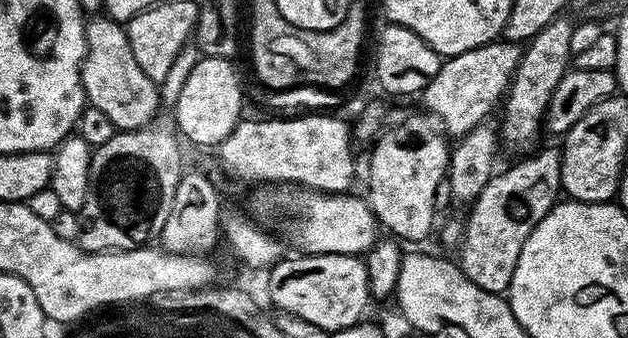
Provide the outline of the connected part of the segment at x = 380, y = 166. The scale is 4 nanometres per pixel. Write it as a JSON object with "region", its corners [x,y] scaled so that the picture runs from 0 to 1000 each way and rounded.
{"region":[[[650,343],[626,379],[613,376],[600,399],[599,441],[586,473],[586,609],[599,639],[600,666],[637,716],[675,710],[686,692],[688,660],[697,639],[691,562],[697,562],[697,538],[713,515],[715,417],[686,352],[674,352]]]}

